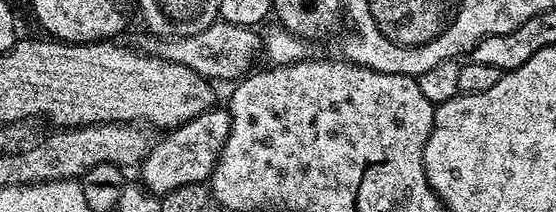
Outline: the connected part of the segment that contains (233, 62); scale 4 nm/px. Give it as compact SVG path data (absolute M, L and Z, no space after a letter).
M219 18L212 26L208 26L208 30L200 30L200 34L161 37L140 32L140 35L132 42L139 51L146 55L184 65L196 74L200 74L205 80L237 82L255 67L254 59L263 51L263 37L259 33L257 36L256 33L254 28L245 28Z

